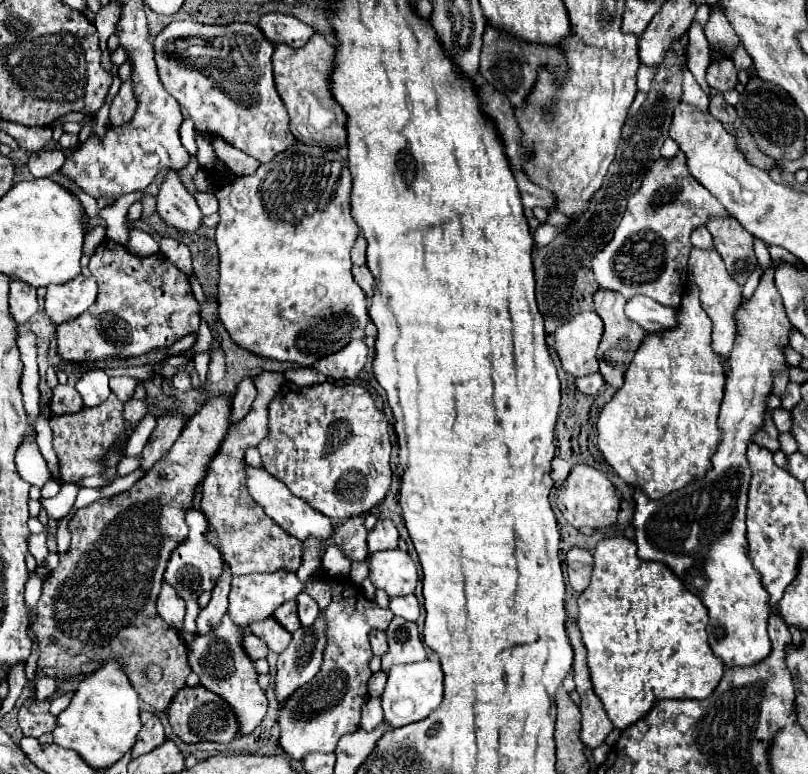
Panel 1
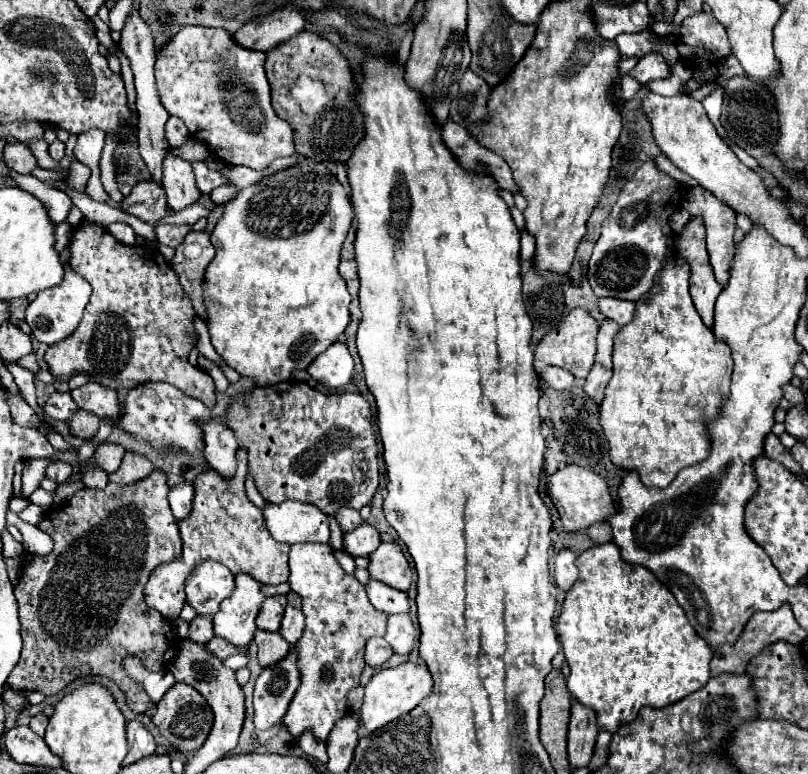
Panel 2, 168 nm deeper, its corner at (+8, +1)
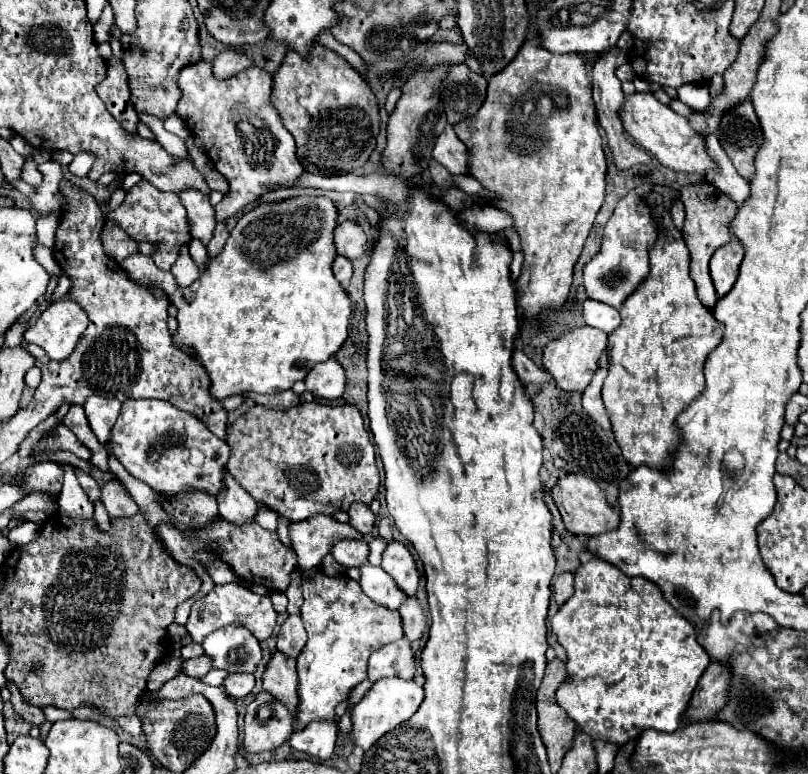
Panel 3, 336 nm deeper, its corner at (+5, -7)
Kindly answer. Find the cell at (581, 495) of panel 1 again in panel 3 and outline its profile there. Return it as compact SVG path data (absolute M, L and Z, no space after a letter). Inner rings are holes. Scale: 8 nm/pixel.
M567 474L565 478L561 478L553 490L553 500L563 516L565 528L571 534L583 534L583 536L597 536L609 530L615 530L619 526L619 514L609 506L605 492L597 486L597 482L591 482L591 478L583 476L583 474Z

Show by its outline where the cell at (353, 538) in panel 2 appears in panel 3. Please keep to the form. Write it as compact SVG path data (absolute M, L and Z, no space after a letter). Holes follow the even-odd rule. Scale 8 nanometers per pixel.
M341 540L333 544L331 554L345 568L363 566L363 562L367 562L369 558L369 542L367 540Z

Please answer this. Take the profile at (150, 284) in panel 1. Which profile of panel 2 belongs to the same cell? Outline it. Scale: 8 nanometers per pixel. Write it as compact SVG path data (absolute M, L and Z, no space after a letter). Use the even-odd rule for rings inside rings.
M82 220L78 226L74 226L68 246L70 246L70 268L90 282L92 294L88 308L84 312L84 322L80 322L76 334L72 334L68 342L60 342L60 346L50 346L44 354L44 360L54 380L68 382L74 374L90 374L90 378L94 378L98 384L112 390L118 390L120 386L134 388L146 382L170 382L184 394L198 398L208 408L212 408L216 404L216 394L210 374L198 370L188 362L188 352L196 342L196 338L192 336L194 332L192 300L182 290L176 272L168 266L164 256L156 248L124 246L116 238L112 238L112 234L108 234L104 226L88 220Z

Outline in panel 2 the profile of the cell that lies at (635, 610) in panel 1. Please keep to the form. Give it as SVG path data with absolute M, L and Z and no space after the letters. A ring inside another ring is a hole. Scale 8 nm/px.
M614 542L588 548L576 558L576 566L580 576L566 592L562 612L556 620L556 632L570 666L566 680L568 692L596 712L598 728L616 732L622 724L636 720L642 706L664 708L708 682L712 648L696 634L676 598L672 598L672 592L648 568L624 562Z

